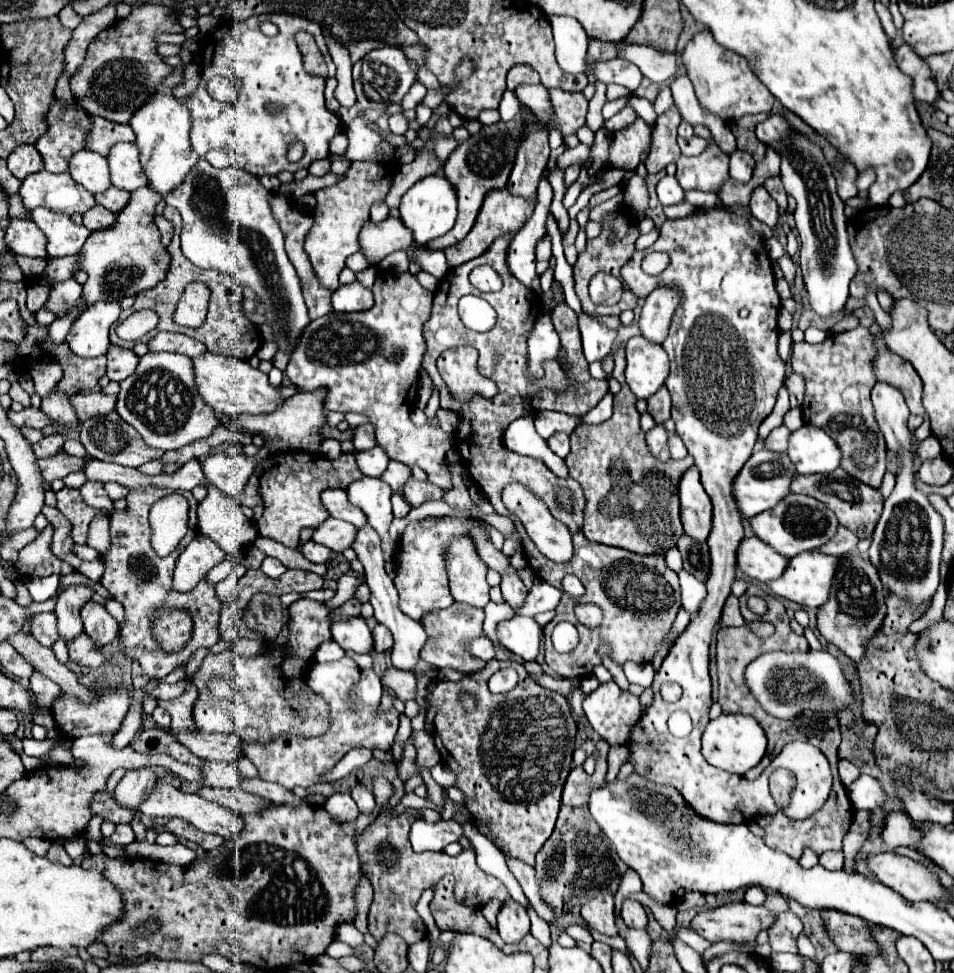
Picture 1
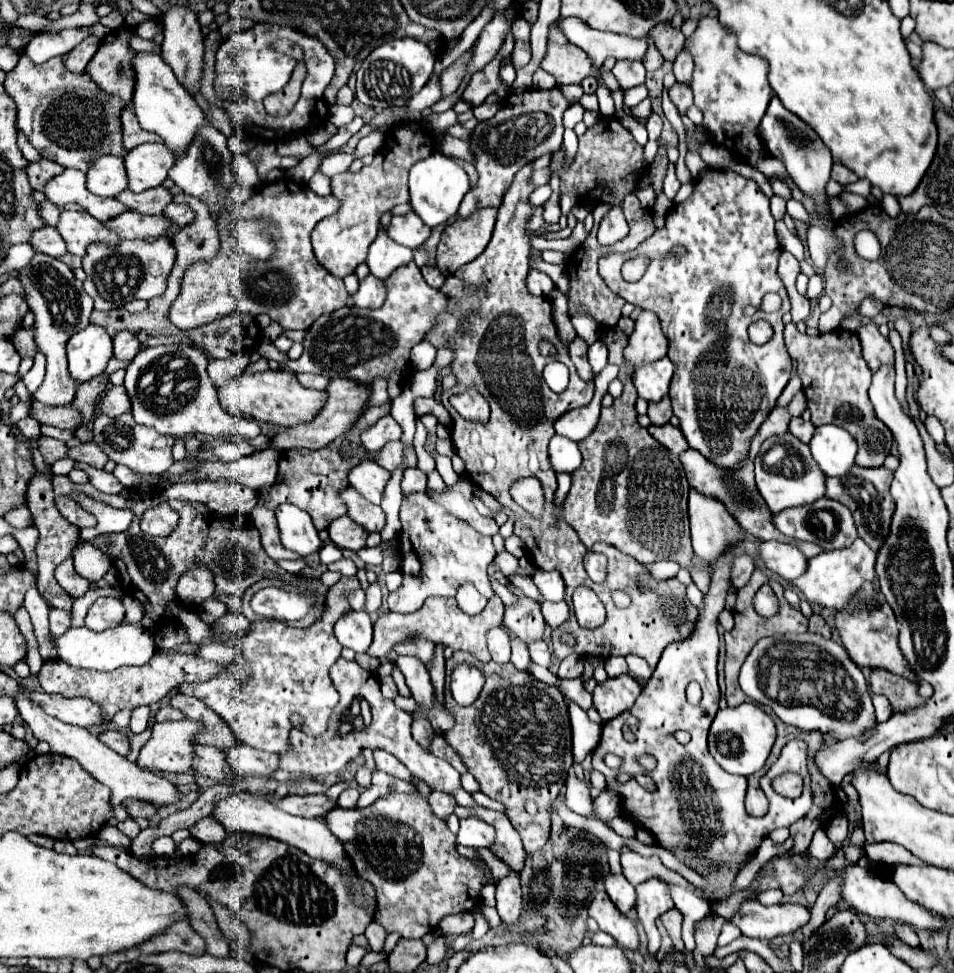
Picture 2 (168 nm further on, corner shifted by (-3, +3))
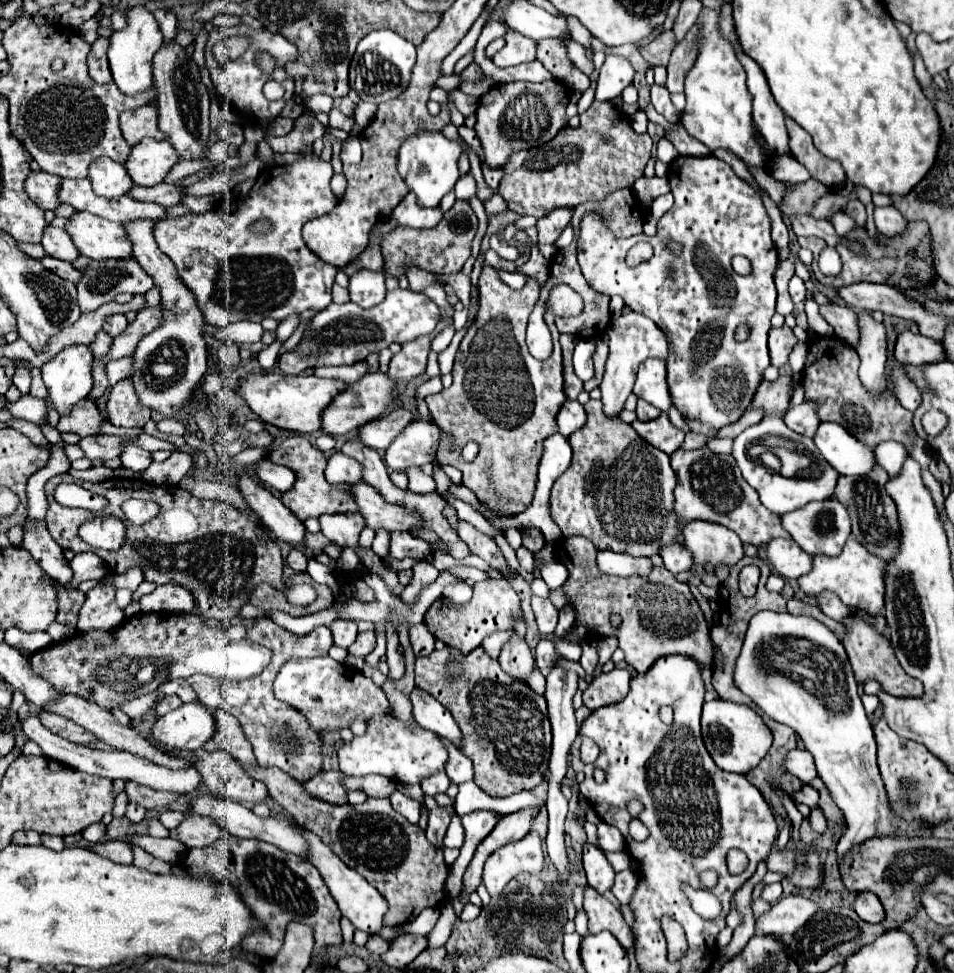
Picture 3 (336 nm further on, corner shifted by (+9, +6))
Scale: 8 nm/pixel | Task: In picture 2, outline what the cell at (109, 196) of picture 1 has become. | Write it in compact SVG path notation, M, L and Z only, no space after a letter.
M155 187L155 189L147 189L143 193L133 193L127 189L121 195L117 195L115 199L119 199L129 209L139 211L143 215L161 215L163 209L173 201L173 195L165 187Z

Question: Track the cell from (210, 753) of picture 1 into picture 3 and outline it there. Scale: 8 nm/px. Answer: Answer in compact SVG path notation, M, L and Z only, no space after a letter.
M247 766L241 768L255 780L263 780L269 794L293 814L297 824L305 830L319 834L319 838L331 846L331 850L355 872L367 878L371 886L389 902L389 910L383 916L385 926L401 926L419 916L425 908L439 908L445 902L445 880L449 866L443 858L443 848L427 840L417 824L407 822L393 810L389 798L367 798L359 806L331 806L321 804L311 796L303 796L303 788L281 768Z

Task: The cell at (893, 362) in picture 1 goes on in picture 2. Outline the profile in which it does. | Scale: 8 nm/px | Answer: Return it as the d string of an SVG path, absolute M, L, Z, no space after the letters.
M875 323L861 325L857 329L857 337L863 347L863 359L871 367L871 371L877 371L881 363L893 363L893 347L891 343L879 333Z

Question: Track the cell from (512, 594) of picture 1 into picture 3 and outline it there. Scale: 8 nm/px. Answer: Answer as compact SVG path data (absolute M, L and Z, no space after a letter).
M517 634L511 636L511 640L503 646L501 656L499 656L501 668L521 682L525 682L525 676L531 672L533 662L535 660L533 660L533 654L531 654L527 640Z

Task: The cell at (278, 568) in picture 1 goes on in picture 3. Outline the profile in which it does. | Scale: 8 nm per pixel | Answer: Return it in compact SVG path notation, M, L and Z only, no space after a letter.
M293 548L293 550L289 552L289 556L287 556L287 564L289 564L295 572L305 572L305 568L307 568L307 556L305 556L301 550Z

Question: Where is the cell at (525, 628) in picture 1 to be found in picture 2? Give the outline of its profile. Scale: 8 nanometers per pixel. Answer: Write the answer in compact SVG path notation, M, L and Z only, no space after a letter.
M535 641L529 645L529 653L531 653L531 659L537 663L537 665L543 665L543 667L549 667L551 665L551 651L547 647L545 641Z

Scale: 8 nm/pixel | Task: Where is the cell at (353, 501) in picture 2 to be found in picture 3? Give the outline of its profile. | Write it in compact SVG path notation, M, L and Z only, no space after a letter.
M365 482L351 486L351 494L359 506L359 514L365 518L367 528L373 530L385 528L393 532L393 530L407 530L411 528L411 524L419 522L419 516L399 508L397 504L387 504L379 496L379 492L375 492L375 488L371 488Z

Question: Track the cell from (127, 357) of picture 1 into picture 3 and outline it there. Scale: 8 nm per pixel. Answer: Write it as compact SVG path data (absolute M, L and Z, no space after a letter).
M123 314L109 316L109 318L107 318L107 324L103 324L103 330L105 330L111 338L117 338L125 328L127 328L127 320L125 320Z

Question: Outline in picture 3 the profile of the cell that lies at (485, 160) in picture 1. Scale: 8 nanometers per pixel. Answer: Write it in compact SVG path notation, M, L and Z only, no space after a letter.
M509 82L493 86L487 94L481 96L475 124L475 132L485 154L485 164L489 168L501 168L507 164L511 154L527 148L537 148L553 140L557 132L567 126L567 104L569 92L561 82Z

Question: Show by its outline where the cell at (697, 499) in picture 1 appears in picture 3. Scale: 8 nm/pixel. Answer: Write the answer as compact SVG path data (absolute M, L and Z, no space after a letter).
M691 520L683 528L683 546L693 554L693 562L697 566L707 562L713 566L733 566L743 558L739 536L729 528L707 520Z

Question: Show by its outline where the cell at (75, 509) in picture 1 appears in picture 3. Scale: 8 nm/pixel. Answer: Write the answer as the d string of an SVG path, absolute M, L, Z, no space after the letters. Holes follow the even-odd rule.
M67 474L53 476L45 484L49 510L45 516L45 524L53 540L63 546L71 548L75 554L83 550L95 550L107 564L107 568L115 574L125 574L129 568L139 566L143 570L145 580L155 584L181 584L189 588L195 596L197 608L193 612L201 612L201 616L215 618L219 622L229 622L239 614L239 608L247 604L251 592L261 584L269 582L275 588L281 588L281 574L283 574L283 558L279 552L279 546L275 542L269 542L267 546L261 546L255 538L255 522L235 508L231 508L225 502L209 502L199 500L187 490L179 486L155 486L145 480L135 478L111 478L103 482L77 482L79 486L99 492L109 500L109 506L105 514L117 516L123 522L125 516L121 512L121 504L129 498L143 498L153 500L161 506L159 516L145 524L145 526L131 526L127 524L127 538L125 544L111 552L111 550L99 550L85 544L77 530L89 516L95 516L89 510L81 508L65 508L53 500L53 488L61 482L69 482L71 478ZM241 514L241 516L239 516Z

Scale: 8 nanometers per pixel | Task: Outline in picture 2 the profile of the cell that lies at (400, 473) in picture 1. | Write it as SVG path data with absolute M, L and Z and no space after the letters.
M417 467L405 469L401 489L403 489L403 493L411 493L411 491L423 491L425 493L427 491L427 475Z

